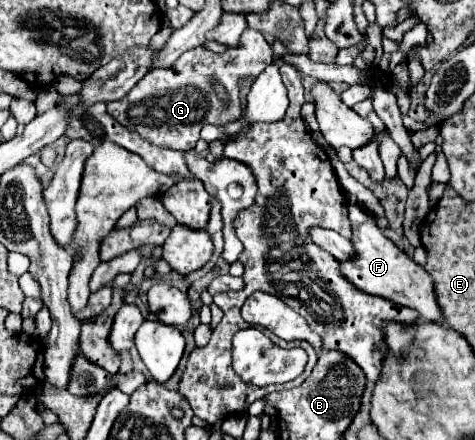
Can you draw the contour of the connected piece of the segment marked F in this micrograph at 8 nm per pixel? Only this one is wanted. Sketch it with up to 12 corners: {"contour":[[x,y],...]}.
{"contour":[[349,205],[357,259],[343,275],[365,293],[443,323],[431,275]]}

